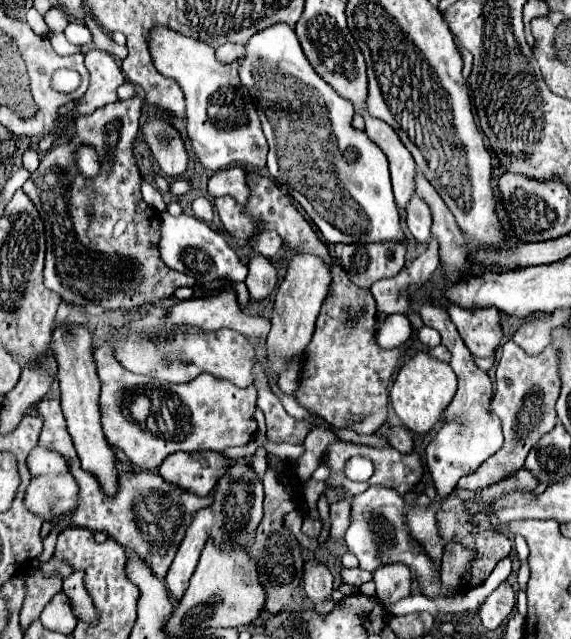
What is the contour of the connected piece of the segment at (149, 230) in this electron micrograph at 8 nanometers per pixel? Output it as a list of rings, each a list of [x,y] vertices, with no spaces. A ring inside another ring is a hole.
[[[134,96],[130,100],[114,102],[96,110],[90,116],[80,116],[76,120],[76,134],[70,142],[58,144],[48,150],[34,174],[24,182],[24,192],[36,204],[44,226],[46,226],[46,266],[44,266],[44,286],[58,292],[66,302],[86,306],[90,302],[114,308],[138,308],[146,304],[156,304],[174,294],[180,286],[194,286],[196,280],[182,272],[176,272],[162,264],[158,256],[158,212],[152,210],[142,200],[142,176],[136,166],[132,144],[138,134],[138,118],[142,112],[142,98]],[[80,146],[92,146],[100,158],[100,172],[96,178],[84,178],[76,168],[76,150]]]

